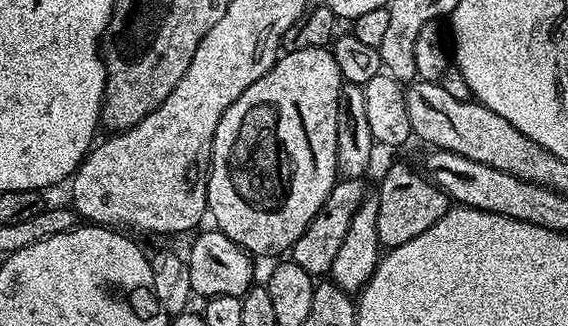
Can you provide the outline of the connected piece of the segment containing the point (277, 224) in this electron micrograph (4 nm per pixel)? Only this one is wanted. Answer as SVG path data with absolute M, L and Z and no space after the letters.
M308 46L302 50L293 48L288 52L282 53L278 57L271 69L266 72L247 92L223 112L223 120L219 120L219 128L215 128L215 140L213 141L213 154L209 158L209 169L207 171L207 181L204 183L205 201L207 203L207 214L211 219L212 225L221 230L235 244L239 244L250 255L257 254L281 254L292 251L295 240L303 236L307 224L315 220L315 212L323 208L323 200L331 192L331 188L339 181L337 173L337 141L335 140L335 116L339 112L339 92L343 85L343 79L339 72L339 64L335 64L335 56L332 49L323 46Z

